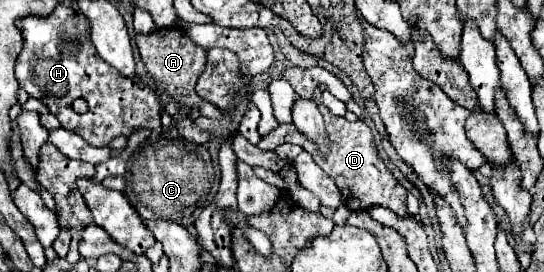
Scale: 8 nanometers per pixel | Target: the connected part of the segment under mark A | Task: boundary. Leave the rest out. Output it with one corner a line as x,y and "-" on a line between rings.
174,25
168,29
156,29
148,35
136,33
136,45
140,49
140,55
142,55
142,61
148,69
148,73
154,77
158,87
164,89
176,103
188,105
188,107
198,107
200,115
210,117
210,119
222,119
224,117
220,109
216,109
208,101
200,99
194,91
194,85
196,85
196,81
202,75
204,65
206,65
206,51
190,41
190,37
186,35
186,29
180,29

